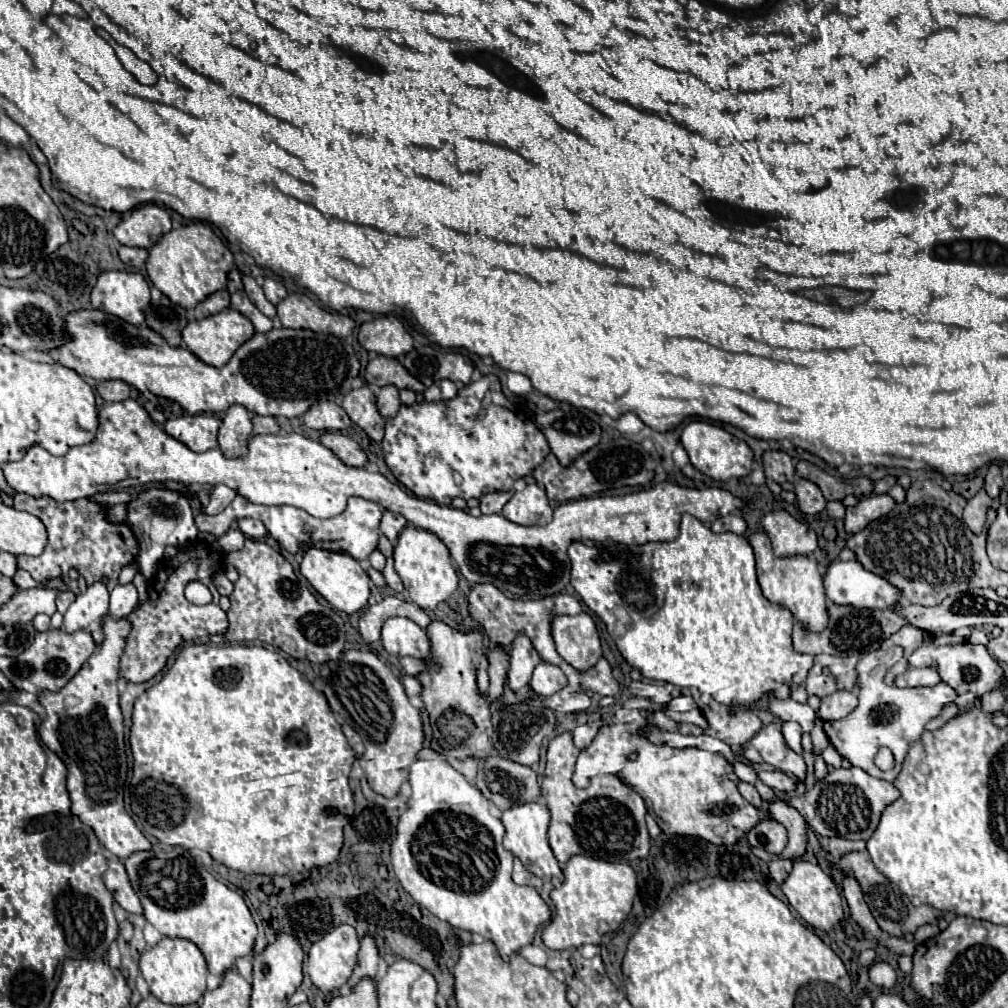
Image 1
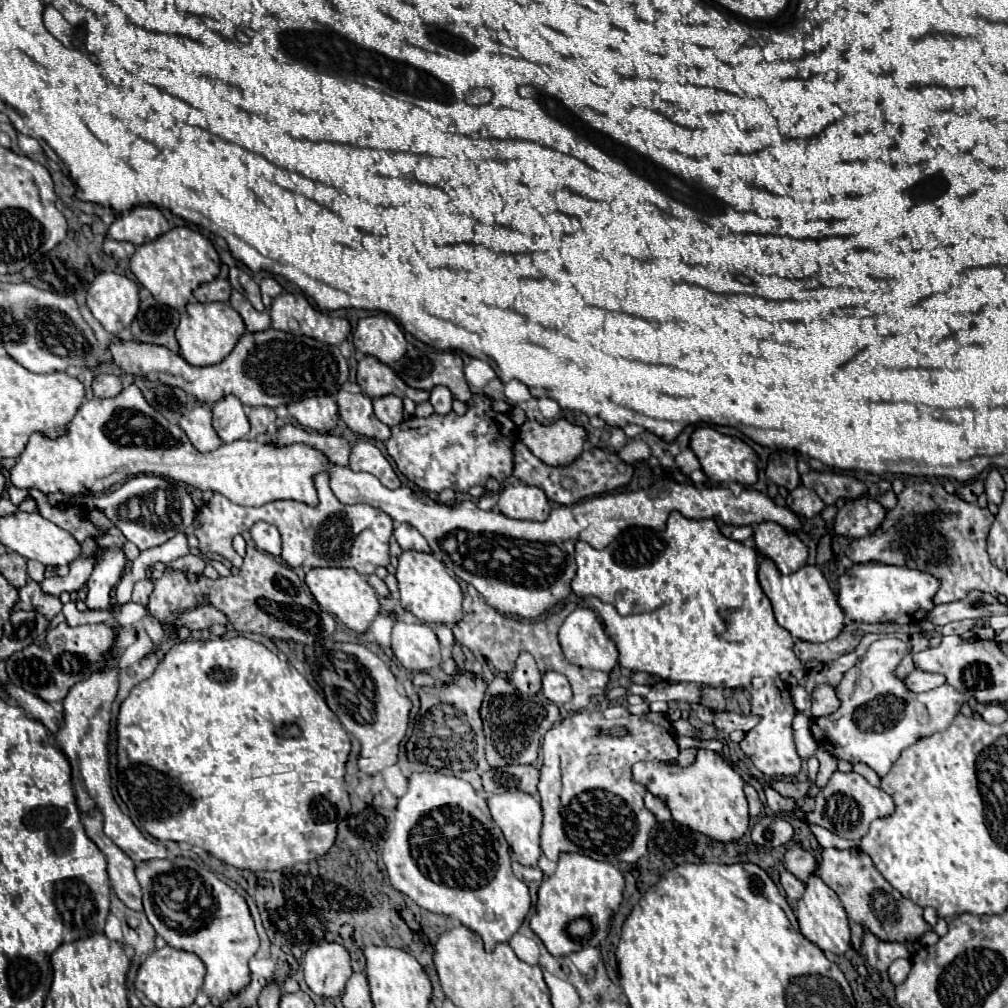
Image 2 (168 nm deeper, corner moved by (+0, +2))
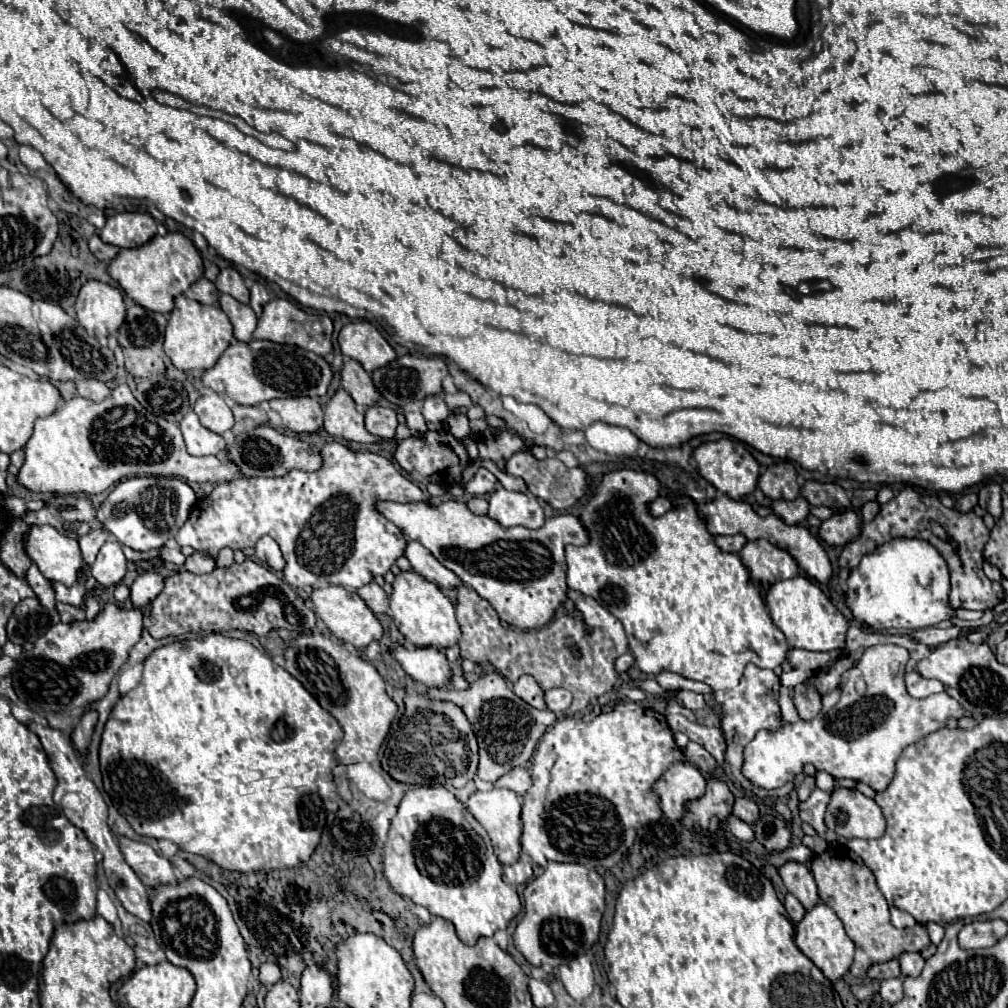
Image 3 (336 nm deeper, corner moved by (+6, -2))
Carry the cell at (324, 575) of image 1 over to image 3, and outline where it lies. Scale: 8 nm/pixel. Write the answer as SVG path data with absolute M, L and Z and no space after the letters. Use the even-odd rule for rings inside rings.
M330 585L330 587L322 587L322 589L314 589L310 595L318 617L326 623L326 627L342 637L344 641L352 643L356 649L364 649L370 641L380 639L382 637L382 625L376 619L376 615L366 607L366 603L360 599L360 595L356 591L348 591L346 587L338 587L338 585Z

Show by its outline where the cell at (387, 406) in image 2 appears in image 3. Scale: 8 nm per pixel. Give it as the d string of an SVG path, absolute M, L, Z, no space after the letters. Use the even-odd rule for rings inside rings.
M372 405L366 411L366 429L372 435L378 435L382 439L390 439L396 433L396 411L390 407L382 407L382 405Z

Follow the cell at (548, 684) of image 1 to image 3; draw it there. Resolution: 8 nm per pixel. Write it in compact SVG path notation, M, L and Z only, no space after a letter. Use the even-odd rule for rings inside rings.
M554 687L550 691L544 691L544 699L546 699L546 707L554 713L562 713L570 707L572 703L572 693L562 689L562 687Z

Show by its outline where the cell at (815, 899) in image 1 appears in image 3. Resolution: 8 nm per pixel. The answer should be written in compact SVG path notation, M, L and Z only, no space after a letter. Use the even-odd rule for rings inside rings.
M818 901L810 911L806 911L806 915L802 917L802 923L796 925L796 937L794 937L798 949L816 965L822 969L822 973L834 983L836 979L840 979L852 965L854 959L854 943L850 941L850 937L846 935L846 929L842 927L842 921L834 915L834 911L830 911L830 907L826 907L826 903Z

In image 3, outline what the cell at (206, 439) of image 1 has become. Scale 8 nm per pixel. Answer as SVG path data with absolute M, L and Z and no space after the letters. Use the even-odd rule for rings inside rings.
M188 411L180 421L180 431L184 435L186 447L190 455L222 455L226 449L226 443L220 435L208 431L202 427L198 415L194 411Z

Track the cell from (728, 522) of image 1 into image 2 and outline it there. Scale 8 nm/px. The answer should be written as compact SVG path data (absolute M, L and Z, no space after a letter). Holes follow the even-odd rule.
M720 525L720 531L724 537L732 539L732 541L740 541L746 543L752 537L752 527L730 527L730 525Z

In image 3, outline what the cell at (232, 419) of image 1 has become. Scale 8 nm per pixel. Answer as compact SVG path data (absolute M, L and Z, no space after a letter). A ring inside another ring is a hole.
M202 391L202 393L206 395L202 395L194 405L194 411L200 417L200 423L218 435L228 433L234 427L234 415L226 399L214 391Z

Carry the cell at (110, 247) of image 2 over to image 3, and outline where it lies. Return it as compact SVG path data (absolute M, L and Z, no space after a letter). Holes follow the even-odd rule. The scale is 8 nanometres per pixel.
M92 235L92 239L90 239L90 251L94 253L94 257L96 257L96 259L110 263L110 261L112 261L112 259L118 255L120 247L108 245L108 243L104 243L104 241L102 241L98 235Z

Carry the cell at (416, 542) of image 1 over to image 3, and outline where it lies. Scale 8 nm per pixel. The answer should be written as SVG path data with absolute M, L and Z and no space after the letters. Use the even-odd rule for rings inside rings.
M400 571L392 583L394 591L390 595L390 609L392 609L392 619L400 633L414 643L416 647L450 647L454 645L462 631L456 621L456 609L452 601L446 597L446 593L436 585L430 583L426 577L418 575L418 571Z

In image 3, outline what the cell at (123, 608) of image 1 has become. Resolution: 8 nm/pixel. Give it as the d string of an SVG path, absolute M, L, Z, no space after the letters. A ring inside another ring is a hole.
M148 571L140 573L138 579L130 587L132 605L138 607L138 609L148 607L154 601L154 597L162 591L162 587L164 587L164 579L160 575L148 573Z

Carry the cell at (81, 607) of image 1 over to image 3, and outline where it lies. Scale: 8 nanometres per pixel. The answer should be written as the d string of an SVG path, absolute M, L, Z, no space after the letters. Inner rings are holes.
M106 541L98 553L96 563L90 569L90 575L102 587L114 587L122 581L124 573L126 573L126 557L122 553L120 543Z

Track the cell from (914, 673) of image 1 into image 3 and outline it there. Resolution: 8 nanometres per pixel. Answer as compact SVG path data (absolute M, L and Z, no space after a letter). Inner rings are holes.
M910 671L910 673L906 673L906 689L912 697L922 699L922 697L930 697L934 693L944 691L944 685L936 679L922 677L918 671Z

